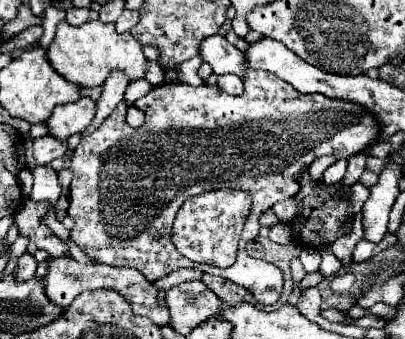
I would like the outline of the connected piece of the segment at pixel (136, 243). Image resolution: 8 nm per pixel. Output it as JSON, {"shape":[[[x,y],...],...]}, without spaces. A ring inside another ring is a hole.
{"shape":[[[249,70],[249,74],[243,76],[243,82],[243,96],[229,96],[219,86],[193,88],[183,82],[165,82],[161,86],[155,86],[143,98],[135,100],[135,108],[145,112],[145,124],[141,128],[127,126],[125,114],[129,104],[123,100],[119,102],[117,110],[113,110],[113,114],[105,120],[105,126],[101,126],[101,130],[95,130],[93,134],[81,138],[77,154],[73,152],[71,156],[73,180],[69,190],[67,214],[75,220],[71,240],[75,240],[87,256],[111,266],[137,268],[149,282],[155,282],[177,268],[197,268],[201,272],[223,276],[227,280],[233,280],[235,284],[245,286],[255,296],[255,300],[265,306],[277,302],[283,288],[283,274],[263,260],[249,258],[249,254],[245,252],[245,244],[251,238],[259,236],[259,216],[275,202],[287,200],[289,196],[299,192],[301,174],[315,158],[327,154],[335,156],[337,160],[349,158],[371,146],[375,142],[373,134],[377,134],[377,126],[373,126],[373,118],[369,118],[369,114],[357,110],[357,106],[351,106],[351,102],[337,102],[325,98],[323,94],[301,94],[289,82],[265,70]],[[253,168],[257,168],[257,176],[249,174]],[[213,188],[237,188],[249,192],[253,200],[249,220],[241,234],[237,262],[229,268],[207,268],[205,264],[191,262],[181,256],[171,242],[171,226],[181,204],[191,194]]]}

